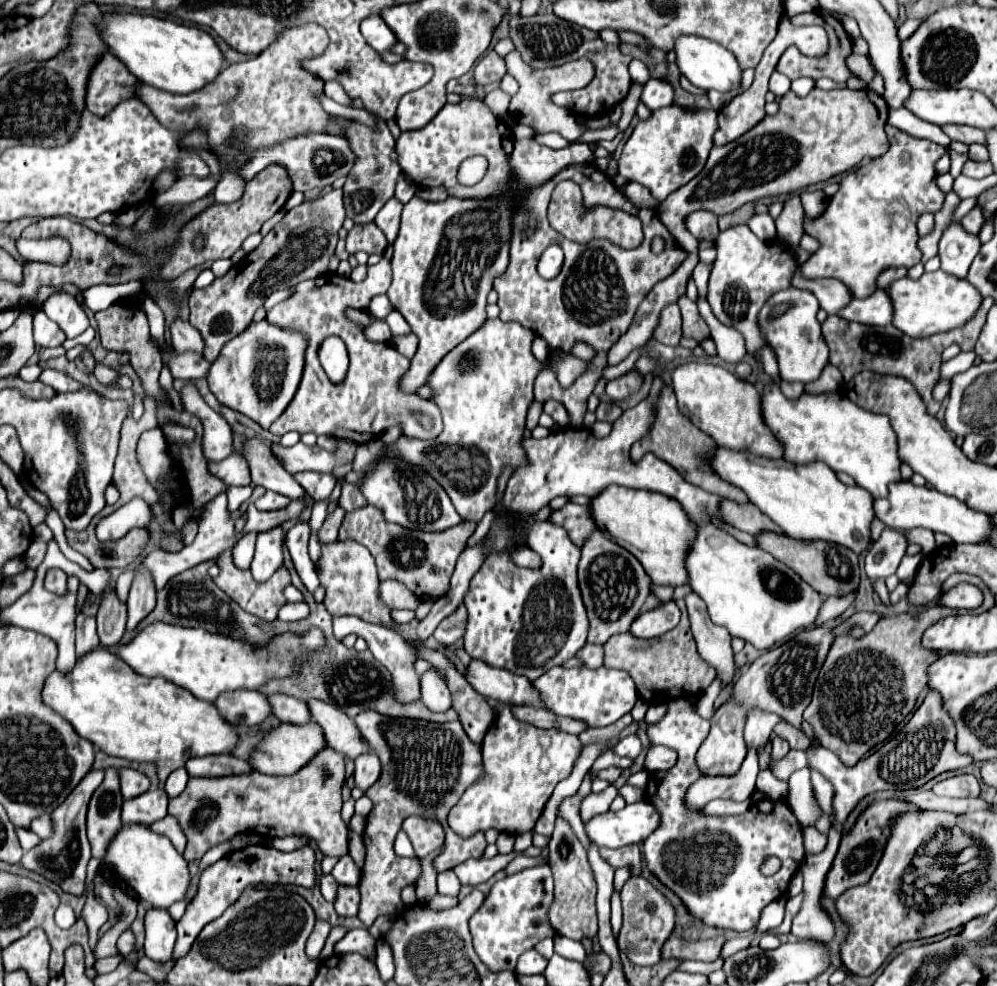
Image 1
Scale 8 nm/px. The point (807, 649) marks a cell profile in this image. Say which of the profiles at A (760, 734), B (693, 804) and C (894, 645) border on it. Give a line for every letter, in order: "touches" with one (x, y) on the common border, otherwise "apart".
A: touches (746, 720)
B: touches (727, 775)
C: touches (816, 679)

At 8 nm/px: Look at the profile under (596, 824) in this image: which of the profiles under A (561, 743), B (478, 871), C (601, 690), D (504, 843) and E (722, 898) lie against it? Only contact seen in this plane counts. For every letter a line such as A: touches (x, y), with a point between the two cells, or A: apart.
A: apart
B: apart
C: apart
D: apart
E: touches (658, 817)

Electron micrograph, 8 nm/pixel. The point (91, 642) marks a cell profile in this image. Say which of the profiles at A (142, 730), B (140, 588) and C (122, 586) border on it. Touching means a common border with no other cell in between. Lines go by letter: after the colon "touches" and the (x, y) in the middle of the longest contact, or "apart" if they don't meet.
A: touches (89, 652)
B: apart
C: apart

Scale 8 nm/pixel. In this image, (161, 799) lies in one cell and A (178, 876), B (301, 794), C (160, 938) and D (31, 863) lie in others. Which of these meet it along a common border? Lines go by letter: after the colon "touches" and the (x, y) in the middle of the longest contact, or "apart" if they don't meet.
A: touches (134, 822)
B: touches (167, 807)
C: apart
D: apart

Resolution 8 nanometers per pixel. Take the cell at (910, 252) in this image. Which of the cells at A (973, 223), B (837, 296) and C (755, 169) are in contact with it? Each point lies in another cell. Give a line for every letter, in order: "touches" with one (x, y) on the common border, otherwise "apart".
A: apart
B: touches (825, 277)
C: touches (888, 144)

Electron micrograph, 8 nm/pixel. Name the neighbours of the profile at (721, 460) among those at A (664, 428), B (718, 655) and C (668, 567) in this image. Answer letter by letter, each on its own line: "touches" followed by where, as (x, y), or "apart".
A: touches (727, 480)
B: apart
C: apart

